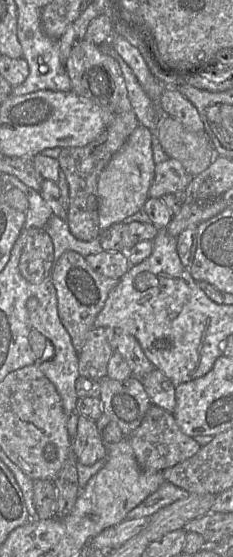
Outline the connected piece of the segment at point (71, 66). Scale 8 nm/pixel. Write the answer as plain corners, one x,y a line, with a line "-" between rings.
84,39
73,47
65,67
73,92
107,107
112,112
111,122
95,140
84,146
64,147
58,156
60,168
69,186
69,229
77,239
91,241
99,238
101,233
97,192
99,176
140,123
129,101
120,66
112,56
103,53
97,45

